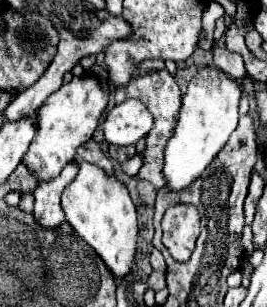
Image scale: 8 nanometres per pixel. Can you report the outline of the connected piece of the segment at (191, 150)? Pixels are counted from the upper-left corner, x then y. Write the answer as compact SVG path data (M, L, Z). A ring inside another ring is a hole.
M203 67L191 79L187 93L183 95L181 113L177 127L165 145L165 189L171 193L181 193L191 187L199 175L211 165L215 155L225 147L229 135L237 127L237 107L241 99L241 87L235 79L223 75L223 71L213 67Z

